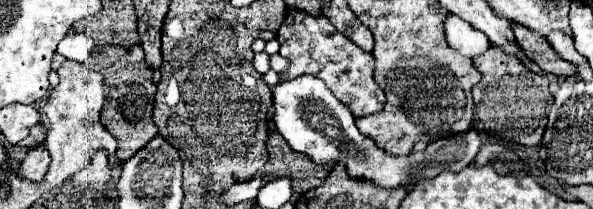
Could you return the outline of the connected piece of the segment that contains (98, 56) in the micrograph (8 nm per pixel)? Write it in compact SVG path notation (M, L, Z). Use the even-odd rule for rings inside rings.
M140 44L124 50L120 46L96 46L88 66L104 76L104 108L100 120L104 128L118 140L116 162L122 164L126 158L132 158L148 140L152 140L156 132L156 124L152 122L152 106L156 96L156 86L152 82L152 70L144 60L144 50Z

